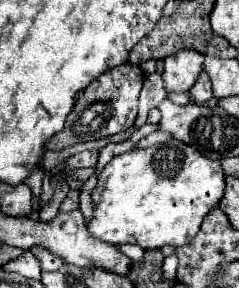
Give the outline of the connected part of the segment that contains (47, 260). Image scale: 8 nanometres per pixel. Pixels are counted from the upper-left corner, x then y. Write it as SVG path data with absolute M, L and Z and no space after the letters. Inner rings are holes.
M34 247L32 253L40 259L40 263L42 263L42 271L56 271L56 269L60 269L60 265L64 263L64 261L60 261L58 255L50 253L46 247L44 247L44 249L42 249L42 247Z

